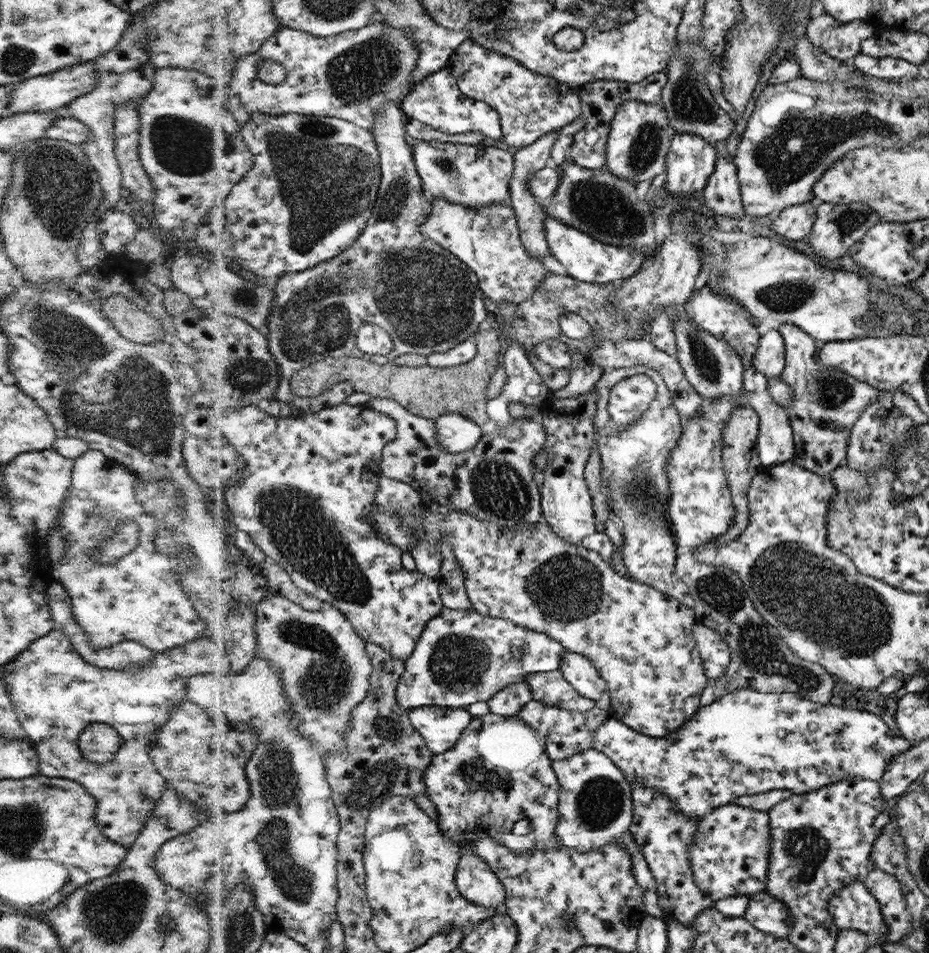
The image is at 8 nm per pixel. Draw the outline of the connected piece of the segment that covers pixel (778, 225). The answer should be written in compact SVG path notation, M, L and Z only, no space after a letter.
M814 199L779 211L779 215L770 224L771 230L787 241L807 237L815 220L816 203Z

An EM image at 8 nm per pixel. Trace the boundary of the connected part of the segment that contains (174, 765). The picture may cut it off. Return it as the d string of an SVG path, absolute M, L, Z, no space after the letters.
M185 698L156 732L149 758L166 784L197 808L209 814L236 813L252 795L246 768L257 745L258 732L249 723L228 722L225 714L204 711Z

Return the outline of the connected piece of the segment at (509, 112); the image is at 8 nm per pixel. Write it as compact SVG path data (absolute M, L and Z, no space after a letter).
M467 39L461 43L447 67L458 80L461 94L488 104L498 114L503 142L513 151L535 143L541 136L565 127L580 115L580 97L574 89L553 77L531 72L513 59Z

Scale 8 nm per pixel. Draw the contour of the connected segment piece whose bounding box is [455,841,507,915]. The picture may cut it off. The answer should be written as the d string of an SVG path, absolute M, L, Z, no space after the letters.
M472 841L465 842L468 848L458 864L455 882L461 896L473 904L492 908L494 914L506 914L504 888L489 867L470 850Z

